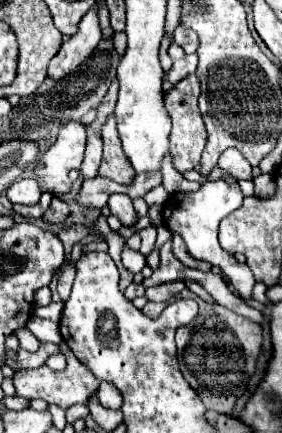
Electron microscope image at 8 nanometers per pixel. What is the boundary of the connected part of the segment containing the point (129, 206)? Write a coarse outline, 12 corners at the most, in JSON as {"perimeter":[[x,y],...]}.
{"perimeter":[[109,196],[109,212],[133,226],[137,214],[129,196]]}

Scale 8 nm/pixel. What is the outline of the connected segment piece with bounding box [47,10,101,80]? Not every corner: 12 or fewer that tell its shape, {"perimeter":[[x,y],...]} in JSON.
{"perimeter":[[89,10],[77,36],[65,40],[47,66],[47,78],[61,80],[101,40],[97,10]]}

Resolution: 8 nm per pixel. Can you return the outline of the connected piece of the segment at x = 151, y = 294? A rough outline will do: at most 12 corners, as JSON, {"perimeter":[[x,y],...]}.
{"perimeter":[[167,284],[145,290],[149,302],[167,302]]}

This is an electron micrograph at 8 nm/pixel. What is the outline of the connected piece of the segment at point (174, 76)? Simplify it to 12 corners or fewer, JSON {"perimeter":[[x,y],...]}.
{"perimeter":[[197,54],[173,62],[167,80],[177,84],[197,68]]}

